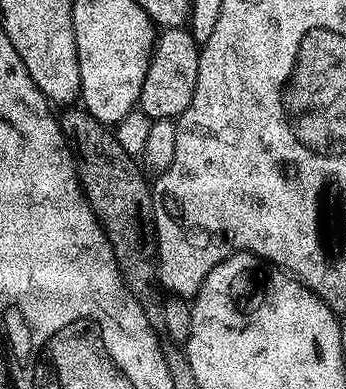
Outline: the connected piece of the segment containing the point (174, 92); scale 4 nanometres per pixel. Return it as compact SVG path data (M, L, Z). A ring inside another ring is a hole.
M185 27L163 28L154 41L154 53L148 62L148 72L144 74L144 86L140 90L138 108L151 120L174 120L188 110L192 94L196 90L198 54L200 46Z

